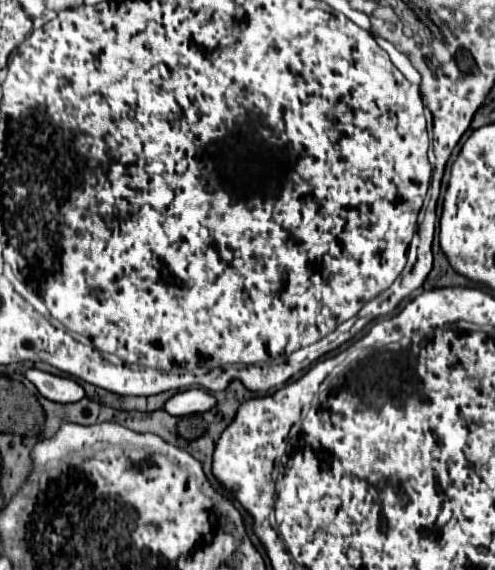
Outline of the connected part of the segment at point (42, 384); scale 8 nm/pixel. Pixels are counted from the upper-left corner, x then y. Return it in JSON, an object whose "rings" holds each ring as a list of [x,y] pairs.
{"rings":[[[39,369],[25,371],[25,377],[39,389],[39,393],[55,403],[77,403],[85,397],[83,387],[69,379],[69,377],[57,377]]]}

